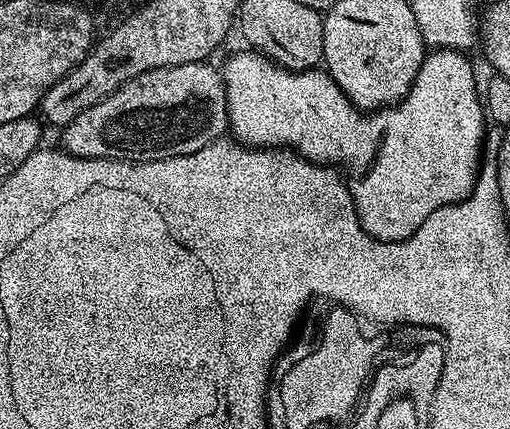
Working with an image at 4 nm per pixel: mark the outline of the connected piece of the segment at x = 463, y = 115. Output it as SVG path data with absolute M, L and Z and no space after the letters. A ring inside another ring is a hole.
M253 49L245 50L232 56L226 68L223 66L220 71L226 84L229 134L247 147L289 149L310 163L337 165L344 169L360 225L374 239L403 243L421 231L436 209L461 203L474 192L484 159L482 134L488 128L488 116L480 98L480 83L474 80L474 67L463 52L431 50L420 65L420 73L416 73L412 89L400 102L392 107L363 110L342 92L340 85L336 85L325 70L289 71ZM362 147L378 147L363 175Z

